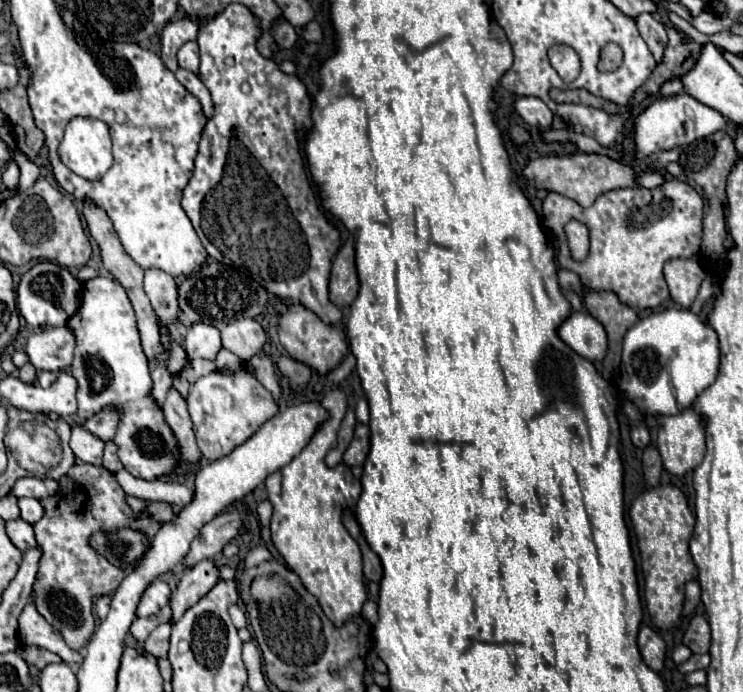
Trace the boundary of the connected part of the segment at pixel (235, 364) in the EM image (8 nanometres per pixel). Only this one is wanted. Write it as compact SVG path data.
M226 349L220 351L220 355L216 357L214 363L216 363L216 369L220 373L236 373L236 371L240 371L244 367L244 361L238 355L234 355L234 353L226 351Z

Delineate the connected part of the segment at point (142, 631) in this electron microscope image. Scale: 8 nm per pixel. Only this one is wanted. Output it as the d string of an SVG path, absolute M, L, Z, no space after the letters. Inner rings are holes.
M164 607L158 615L150 615L150 617L137 618L130 627L132 637L136 639L136 643L144 643L148 639L148 635L160 625L160 623L168 623L170 621L170 607Z

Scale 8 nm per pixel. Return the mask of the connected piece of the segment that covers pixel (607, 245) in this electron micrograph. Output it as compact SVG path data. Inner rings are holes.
M676 177L664 179L664 183L656 189L632 187L606 191L588 209L560 193L548 193L542 201L542 225L554 241L560 267L578 273L586 289L612 291L624 305L636 311L656 309L668 299L662 265L668 259L698 253L702 217L704 199L688 183ZM572 219L584 223L590 231L590 255L584 263L576 263L566 245L564 225Z

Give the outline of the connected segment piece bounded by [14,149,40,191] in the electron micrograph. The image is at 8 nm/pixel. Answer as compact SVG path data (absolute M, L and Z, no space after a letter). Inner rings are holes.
M14 151L14 161L20 167L20 189L26 191L28 187L32 187L36 183L36 179L40 177L40 169L34 161L30 161L22 151Z

